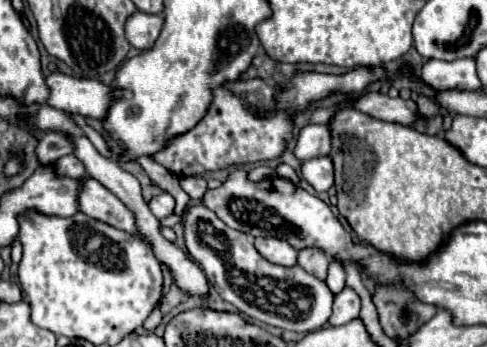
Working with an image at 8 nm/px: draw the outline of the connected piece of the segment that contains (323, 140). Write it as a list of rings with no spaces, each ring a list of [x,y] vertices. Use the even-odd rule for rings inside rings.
[[[308,124],[306,128],[302,128],[296,142],[296,156],[300,160],[328,156],[330,150],[332,150],[330,124]]]

